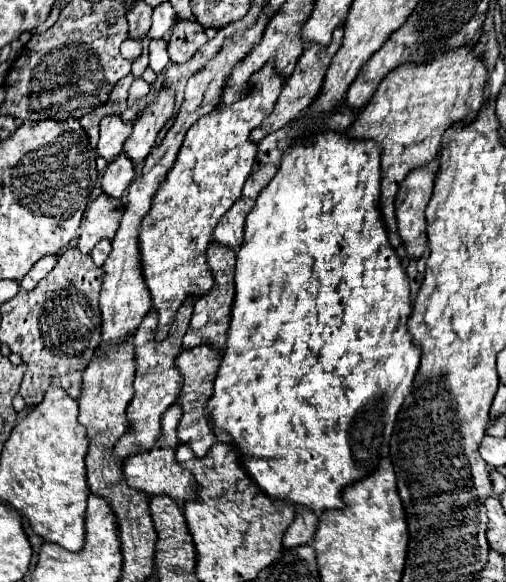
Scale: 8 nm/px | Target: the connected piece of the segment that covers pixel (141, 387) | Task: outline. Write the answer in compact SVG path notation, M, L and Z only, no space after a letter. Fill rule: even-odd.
M185 300L185 304L179 308L177 318L171 326L169 336L163 342L155 342L153 332L157 328L157 312L149 312L145 316L145 320L139 324L133 344L135 344L135 352L137 352L137 376L135 376L135 398L131 400L129 408L127 408L127 418L131 422L131 430L117 442L115 446L115 456L119 458L127 458L129 454L135 454L141 448L151 448L153 442L157 440L157 436L161 434L161 416L163 412L179 398L181 394L181 374L175 368L175 358L181 354L181 340L189 328L189 320L193 314L193 304L189 304Z

